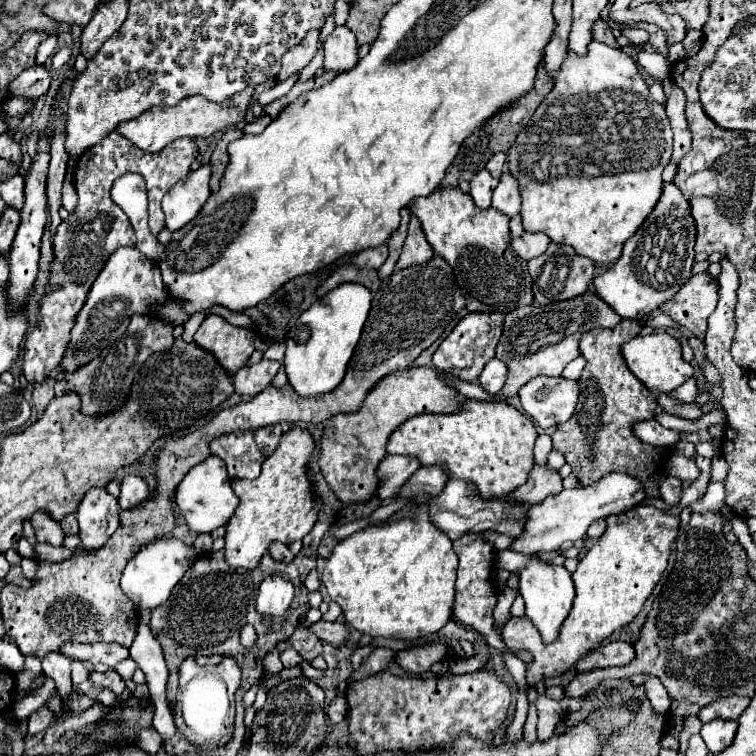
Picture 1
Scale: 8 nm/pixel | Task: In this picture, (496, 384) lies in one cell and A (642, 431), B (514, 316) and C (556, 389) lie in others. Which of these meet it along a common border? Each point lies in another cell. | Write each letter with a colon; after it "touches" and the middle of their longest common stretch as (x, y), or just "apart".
A: apart
B: touches (505, 373)
C: apart

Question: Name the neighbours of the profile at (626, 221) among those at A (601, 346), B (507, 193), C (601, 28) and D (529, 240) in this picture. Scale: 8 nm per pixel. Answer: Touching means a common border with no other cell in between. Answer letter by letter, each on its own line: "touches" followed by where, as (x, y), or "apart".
A: apart
B: touches (517, 188)
C: touches (605, 43)
D: touches (541, 232)

